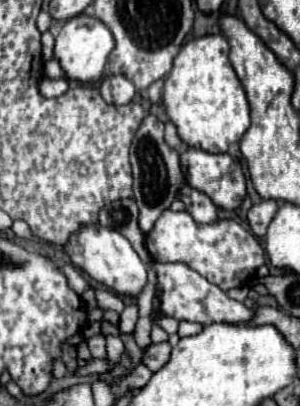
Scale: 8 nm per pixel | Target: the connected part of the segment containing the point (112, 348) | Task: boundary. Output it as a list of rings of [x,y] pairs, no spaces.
[[[106,336],[106,360],[110,366],[116,366],[120,362],[120,356],[124,352],[124,344],[118,336]]]

